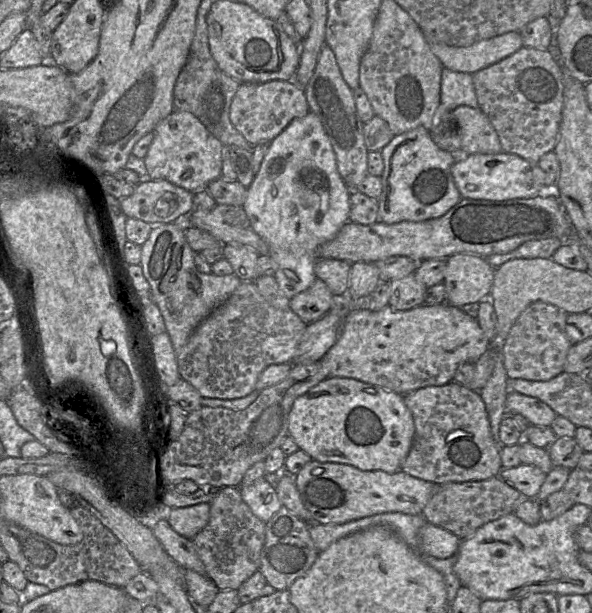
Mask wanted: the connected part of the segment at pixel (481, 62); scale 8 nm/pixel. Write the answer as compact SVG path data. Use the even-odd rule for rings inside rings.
M507 32L470 46L429 43L441 65L452 71L473 74L512 55L523 46L519 32Z

